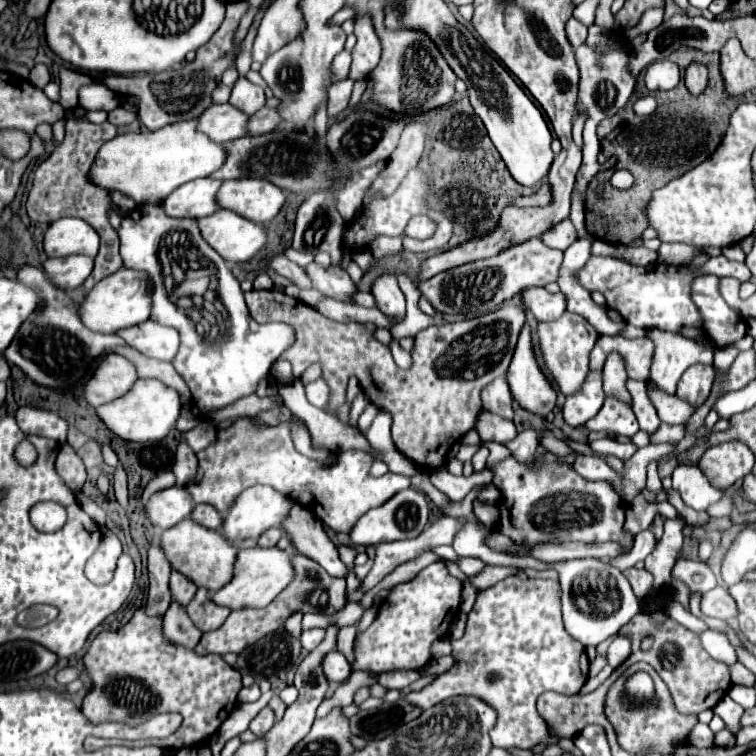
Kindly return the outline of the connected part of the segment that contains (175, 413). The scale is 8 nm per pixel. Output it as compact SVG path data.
M138 379L136 385L120 399L110 401L106 405L100 405L96 411L100 419L108 425L110 431L114 431L118 437L126 441L160 441L164 439L176 425L180 417L180 395L176 389L164 385L158 379Z

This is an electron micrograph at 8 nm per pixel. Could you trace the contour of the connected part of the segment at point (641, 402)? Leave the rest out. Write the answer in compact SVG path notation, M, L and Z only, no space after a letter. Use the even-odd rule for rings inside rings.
M628 378L626 388L632 396L632 410L636 413L636 419L640 423L642 429L646 429L650 435L658 429L660 419L656 415L656 407L650 401L648 393L646 393L646 383Z

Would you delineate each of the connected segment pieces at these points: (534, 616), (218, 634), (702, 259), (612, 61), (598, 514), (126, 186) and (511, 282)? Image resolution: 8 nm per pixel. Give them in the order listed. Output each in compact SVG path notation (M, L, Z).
M508 577L494 587L478 593L478 599L468 613L466 633L462 639L452 643L452 655L456 663L450 671L436 677L434 683L426 685L422 691L408 693L406 699L422 709L434 707L452 695L476 695L486 699L498 711L498 723L492 731L492 745L504 749L532 749L534 745L556 745L562 737L540 717L536 711L536 699L544 691L556 691L562 695L576 695L588 679L588 656L584 647L574 641L562 623L560 613L560 583L552 579L524 581L520 577Z
M296 553L292 557L292 565L296 569L296 577L294 577L292 585L288 585L288 589L284 589L268 607L264 607L264 609L236 609L236 611L232 611L222 627L202 635L202 639L200 639L200 643L196 645L194 651L200 653L200 655L208 655L208 653L214 653L214 655L240 653L248 645L256 643L260 637L264 637L264 635L272 633L274 629L278 629L280 625L284 625L284 621L296 609L302 609L304 613L306 611L328 613L330 617L344 609L344 605L346 605L346 581L344 579L330 577L316 561L312 561L310 557L300 555L300 553Z
M696 255L686 265L650 263L646 267L638 267L618 257L592 257L578 273L578 279L588 291L600 291L608 305L612 305L628 325L662 331L680 331L684 327L702 329L704 319L692 301L692 281L698 277L694 269L702 267L708 259L710 255Z
M582 45L582 47L576 49L576 61L578 61L578 67L580 67L578 111L582 111L582 109L588 111L588 121L584 125L584 159L582 159L580 179L576 181L576 191L580 193L584 203L588 185L596 177L596 173L600 171L600 163L598 163L600 141L598 141L598 135L596 135L596 127L602 119L606 119L608 115L616 115L626 105L626 101L630 99L630 95L634 91L636 79L626 71L626 63L628 63L626 51L622 51L622 53L610 51L606 55L598 55L588 45Z
M548 453L542 457L546 465L540 469L532 469L532 465L522 465L512 459L506 459L492 467L494 471L494 485L502 491L502 499L498 501L500 509L500 519L496 525L496 531L506 535L514 543L514 551L508 551L514 557L526 557L528 551L536 545L544 543L568 543L568 541L584 541L584 543L594 543L594 541L620 541L622 545L632 545L634 537L622 531L624 525L624 511L626 503L624 499L610 487L606 481L586 481L582 479L574 467L570 465L560 465L556 463L556 455Z
M190 119L158 131L124 133L106 141L92 165L92 181L108 191L122 191L136 203L162 203L176 187L198 177L210 177L224 165L226 157L226 147L204 137L198 131L198 121Z
M532 239L522 245L510 247L496 257L444 271L428 281L422 281L418 289L438 313L462 315L466 319L472 319L482 315L482 301L506 301L516 293L522 293L522 289L556 281L560 261L562 261L562 251L546 247L542 239Z

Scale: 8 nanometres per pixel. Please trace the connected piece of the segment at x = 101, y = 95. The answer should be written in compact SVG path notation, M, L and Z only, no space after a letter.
M104 83L84 85L78 91L78 97L80 97L80 107L84 107L86 111L96 111L96 109L112 111L120 105L118 97L114 93L110 93L110 89Z

